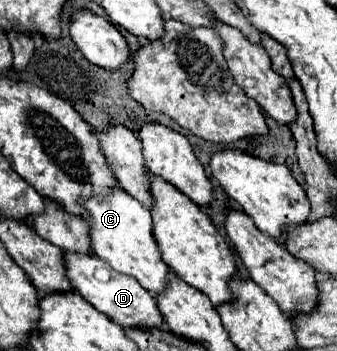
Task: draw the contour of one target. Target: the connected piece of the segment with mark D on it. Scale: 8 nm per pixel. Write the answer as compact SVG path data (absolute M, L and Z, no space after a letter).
M65 252L63 256L65 256L65 270L67 270L65 274L71 286L99 312L111 316L113 322L117 322L123 328L125 326L151 326L151 328L163 326L163 318L155 298L135 278L129 278L127 274L119 274L117 270L111 268L111 264L97 258L95 254Z

